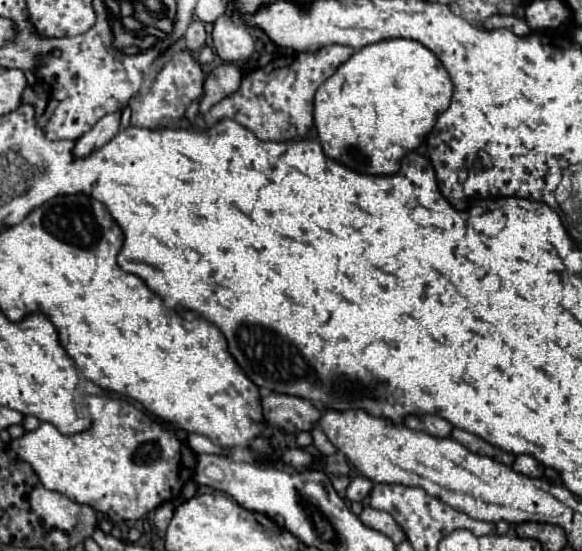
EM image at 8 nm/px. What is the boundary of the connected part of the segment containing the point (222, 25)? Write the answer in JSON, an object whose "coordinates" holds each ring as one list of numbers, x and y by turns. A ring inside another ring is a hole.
{"coordinates":[[218,18,212,30,212,46,216,54,230,64,246,62,254,52,254,40,248,28,234,24,228,18]]}

